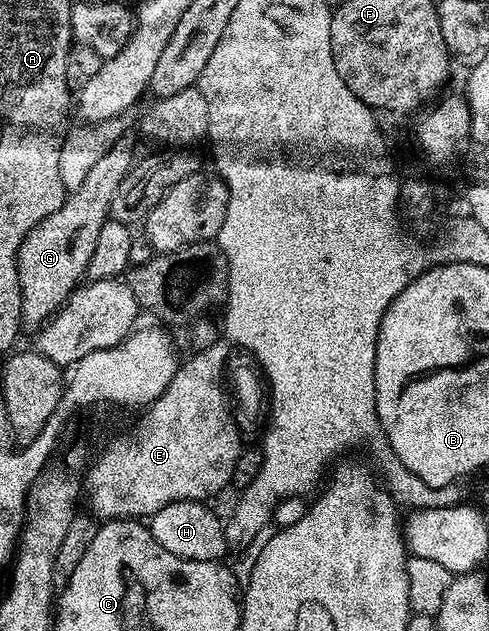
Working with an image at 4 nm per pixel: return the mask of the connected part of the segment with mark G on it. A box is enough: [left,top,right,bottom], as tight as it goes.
[17,135,135,327]

